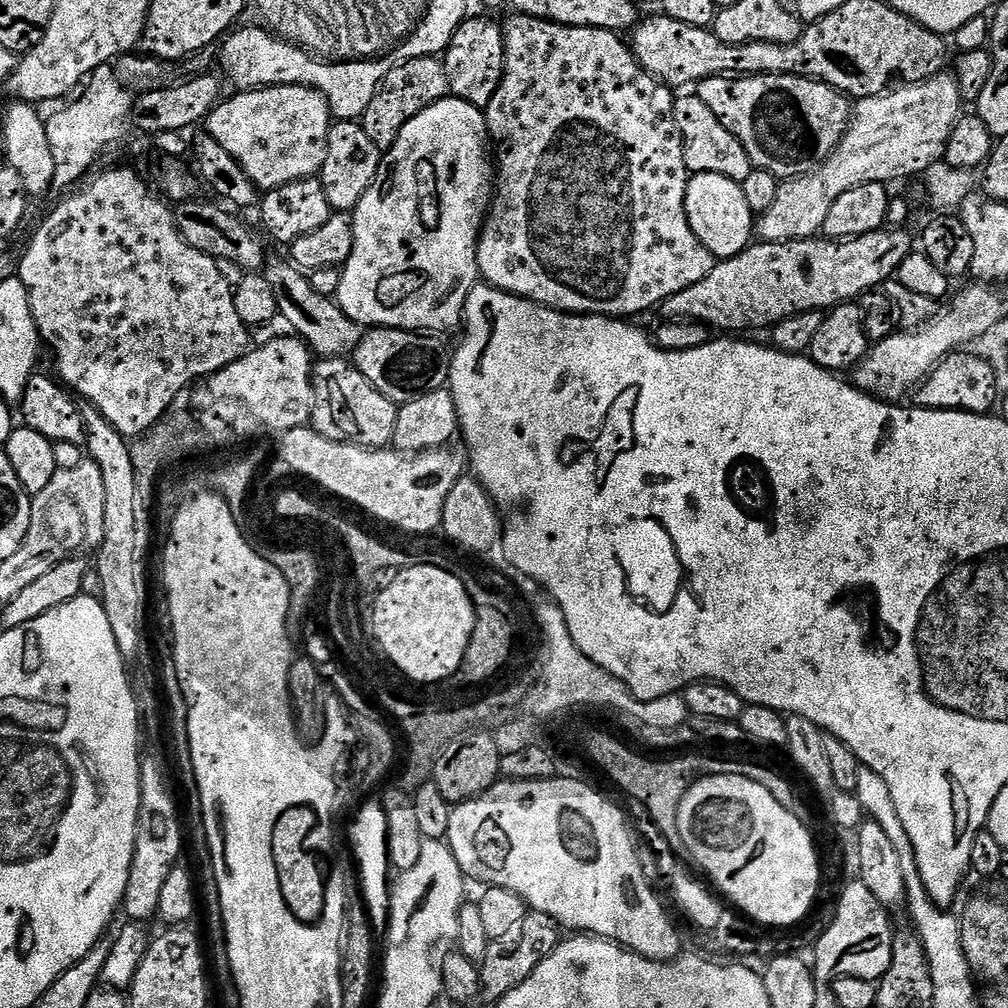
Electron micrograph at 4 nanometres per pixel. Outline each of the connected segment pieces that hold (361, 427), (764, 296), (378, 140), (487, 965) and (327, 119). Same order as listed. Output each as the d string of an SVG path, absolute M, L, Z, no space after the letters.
M320 358L312 369L312 389L316 397L312 403L311 427L316 429L322 438L330 438L330 442L342 442L359 448L387 449L394 441L396 429L396 413L398 406L386 394L378 394L368 379L358 371L355 363L344 358Z
M892 228L891 230L881 230L871 232L865 236L855 236L852 240L829 240L827 238L813 238L810 240L791 240L785 244L770 244L767 242L756 242L747 248L744 252L740 252L734 258L729 260L721 260L710 270L710 274L706 274L706 278L702 278L702 282L694 282L694 286L686 286L686 290L682 290L678 294L674 294L670 298L666 298L664 303L660 305L659 315L664 315L663 319L668 322L695 322L703 324L709 329L721 328L724 334L752 334L755 328L771 329L773 325L782 323L783 320L790 319L791 316L801 315L803 312L810 312L816 309L831 310L837 304L846 304L849 302L859 301L860 297L866 292L879 289L881 286L887 285L889 281L895 277L896 270L900 263L908 257L909 252L913 251L914 240L907 236L904 228Z
M423 56L406 60L388 71L386 78L380 82L380 89L374 94L374 102L366 106L362 117L366 135L370 137L370 142L374 142L374 146L382 150L392 148L410 118L414 118L423 108L428 108L448 95L448 79L443 59Z
M529 911L527 918L510 934L497 940L488 941L488 949L482 961L480 971L480 987L482 996L489 1002L501 1000L514 986L526 982L533 970L540 965L549 954L556 949L562 939L561 929L556 921L551 920L546 914Z
M275 84L273 88L253 88L240 90L227 100L221 99L207 118L207 131L220 142L226 150L243 166L248 177L257 189L267 190L286 186L290 182L310 180L319 177L326 162L328 135L334 123L334 117L326 98L317 88L307 88L301 84Z

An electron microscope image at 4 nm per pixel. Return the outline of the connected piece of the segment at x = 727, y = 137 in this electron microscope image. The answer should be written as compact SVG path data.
M695 94L677 95L674 99L674 118L676 129L680 131L682 150L686 158L686 166L692 174L722 174L722 178L730 178L734 182L744 185L746 178L754 171L752 159L746 154L742 142L718 122L717 116L710 111L710 106L702 102L702 98Z

